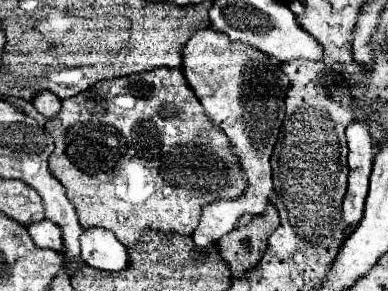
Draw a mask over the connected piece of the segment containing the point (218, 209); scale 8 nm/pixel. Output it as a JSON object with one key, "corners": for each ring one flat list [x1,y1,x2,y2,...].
{"corners":[[211,27,197,31,183,47,181,71,203,105,205,115,229,137,231,151,239,157,241,171,247,177,247,189,243,195,237,199,213,201,203,207,199,227,193,231,197,247,217,243,219,237,229,233,245,213,265,213,265,205,273,195,269,159,285,117,285,89,289,83,279,65,281,61,275,57,269,57,245,43,229,41,225,33]]}

